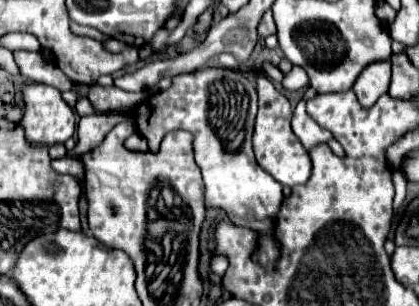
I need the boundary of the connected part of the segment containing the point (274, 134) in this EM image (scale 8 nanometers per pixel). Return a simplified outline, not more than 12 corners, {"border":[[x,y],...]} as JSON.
{"border":[[257,71],[253,149],[281,185],[301,185],[311,159],[291,105]]}

